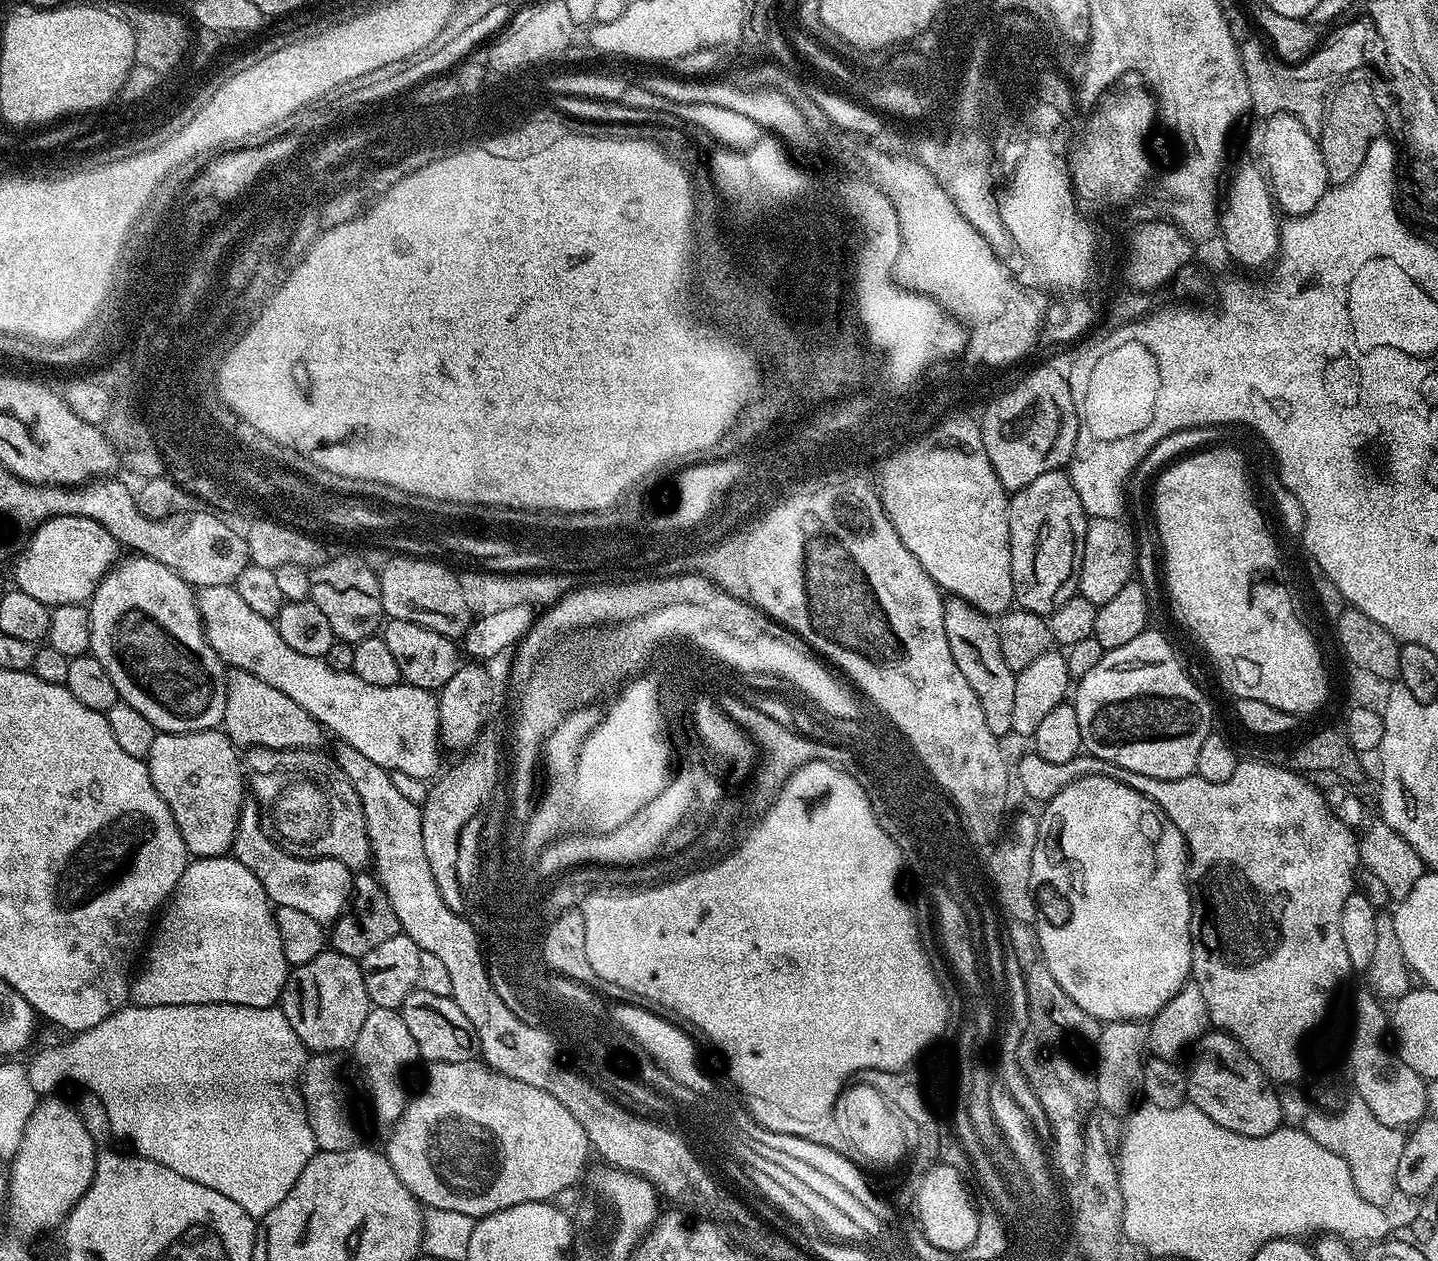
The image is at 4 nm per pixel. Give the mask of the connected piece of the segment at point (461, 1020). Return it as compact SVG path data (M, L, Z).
M422 991L411 992L400 1005L399 1014L406 1022L406 1030L414 1037L414 1046L418 1046L420 1060L428 1064L442 1062L470 1062L480 1056L480 1043L470 1018L458 1010L451 996L426 994Z

